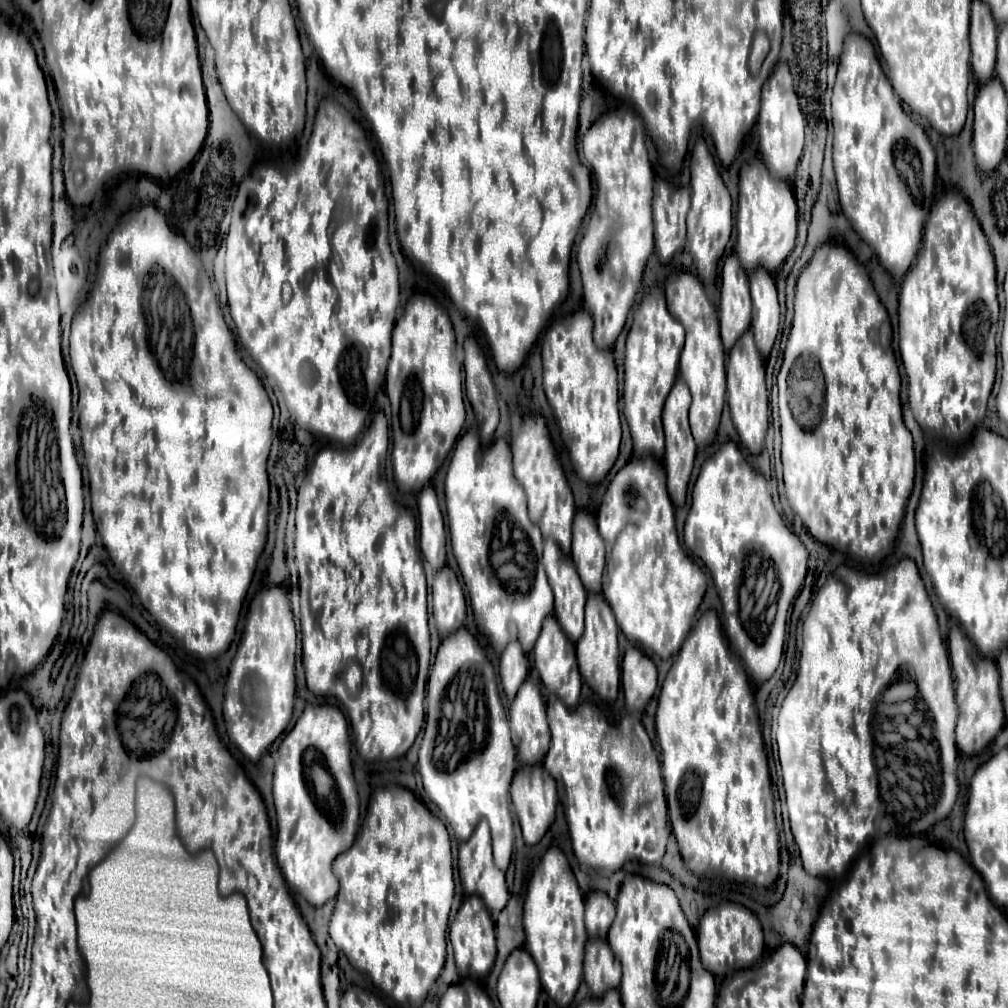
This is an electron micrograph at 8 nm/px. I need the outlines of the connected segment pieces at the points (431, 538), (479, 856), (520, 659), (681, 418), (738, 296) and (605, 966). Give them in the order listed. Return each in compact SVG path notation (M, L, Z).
M427 486L419 492L419 546L435 570L445 564L445 522L433 486Z
M481 820L477 824L475 832L471 834L471 838L461 842L461 846L459 846L459 876L461 876L465 892L479 896L493 914L505 906L505 902L507 902L505 874L499 868L495 868L495 860L493 860L493 852L491 852L491 832L489 832L487 820Z
M511 640L511 644L507 644L507 648L503 650L501 664L499 664L501 682L503 682L503 688L505 688L505 694L509 700L513 700L519 686L527 678L527 674L529 674L527 664L529 664L527 654L523 652L523 648L519 648L519 644L515 644L515 640Z
M675 380L667 402L665 402L665 410L663 410L663 430L665 430L665 472L667 472L667 492L673 500L675 506L683 506L685 504L685 496L687 496L687 484L693 472L693 462L695 462L695 440L691 436L689 424L687 424L687 412L691 406L691 394L687 392L687 384L683 384L683 380Z
M731 254L725 258L723 268L721 268L721 302L719 302L719 328L721 328L723 346L727 352L741 338L741 334L749 328L749 322L751 322L749 278L747 278L747 272L739 268L739 260L735 260L735 254Z
M587 940L585 944L585 982L593 996L603 996L621 982L621 964L607 940Z

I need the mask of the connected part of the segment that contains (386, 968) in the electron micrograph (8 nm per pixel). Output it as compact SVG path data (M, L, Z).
M387 786L387 788L377 788L371 794L371 802L369 802L369 810L367 816L359 828L359 836L355 838L355 844L347 850L341 852L335 858L333 864L333 872L339 880L339 892L337 892L337 900L335 900L335 910L331 916L331 924L329 924L329 934L335 942L335 946L339 950L343 950L349 958L349 962L367 972L373 982L391 998L395 998L399 1004L409 1004L409 1006L421 1006L421 1002L425 1000L427 992L431 990L431 984L437 980L443 964L445 964L445 932L447 932L447 916L451 910L451 900L453 900L453 866L451 854L451 842L445 824L433 816L429 812L429 808L407 788L403 786Z

